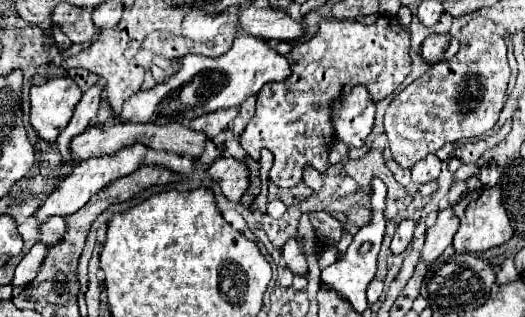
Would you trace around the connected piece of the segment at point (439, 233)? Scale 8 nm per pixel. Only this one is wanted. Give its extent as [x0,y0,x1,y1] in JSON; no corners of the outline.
[421,208,459,264]

